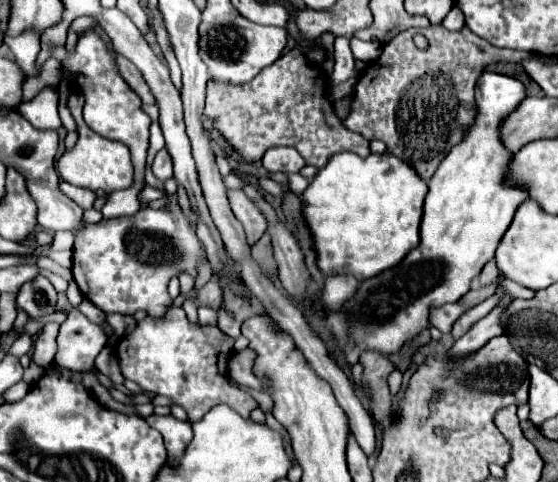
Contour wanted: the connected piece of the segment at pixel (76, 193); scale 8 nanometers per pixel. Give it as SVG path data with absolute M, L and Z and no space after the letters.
M67 181L61 183L61 191L63 191L69 199L73 199L81 209L91 209L91 207L93 207L93 201L95 201L95 193L93 193L93 191L83 189L83 187L75 187L75 185L67 183Z

